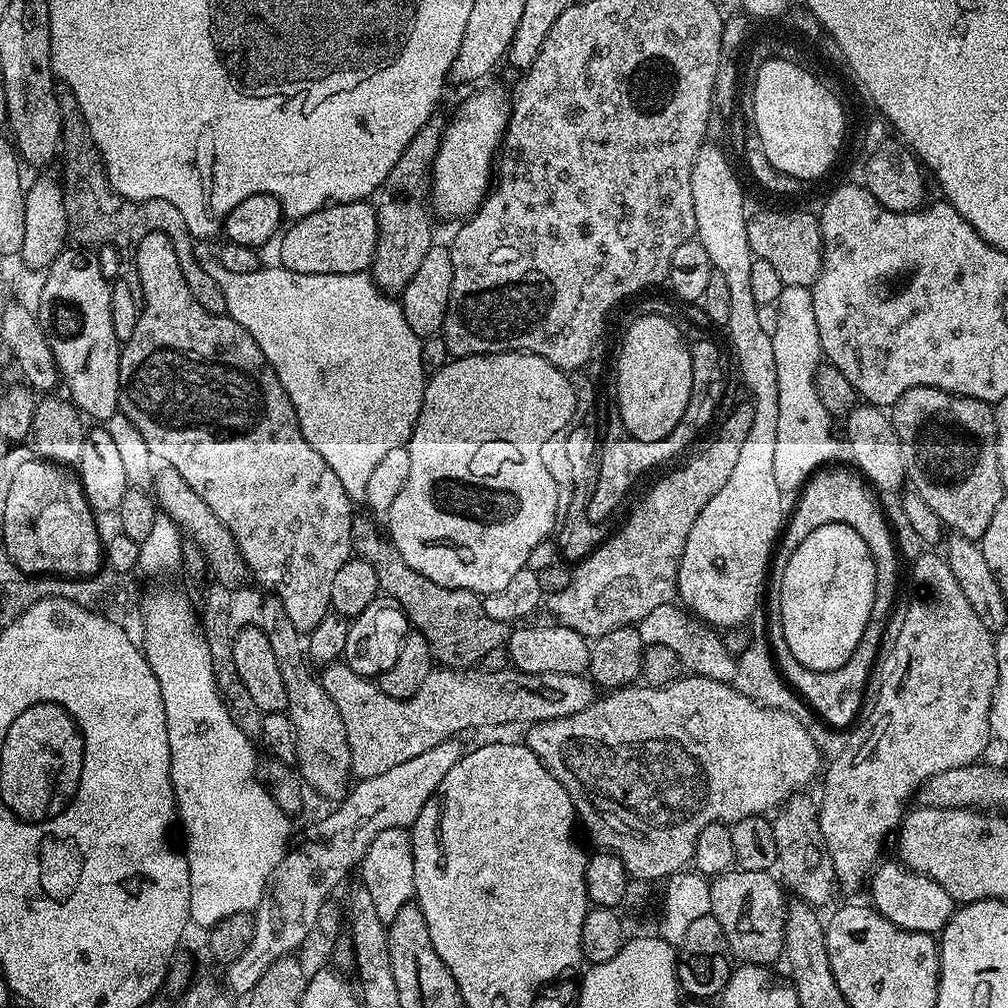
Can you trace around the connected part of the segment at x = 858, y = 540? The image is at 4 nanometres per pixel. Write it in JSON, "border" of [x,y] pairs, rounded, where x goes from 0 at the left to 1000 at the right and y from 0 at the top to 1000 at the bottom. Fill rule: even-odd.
{"border":[[[816,520],[782,551],[776,569],[776,625],[784,649],[809,667],[831,665],[847,649],[867,601],[869,563],[859,538],[838,520]]]}

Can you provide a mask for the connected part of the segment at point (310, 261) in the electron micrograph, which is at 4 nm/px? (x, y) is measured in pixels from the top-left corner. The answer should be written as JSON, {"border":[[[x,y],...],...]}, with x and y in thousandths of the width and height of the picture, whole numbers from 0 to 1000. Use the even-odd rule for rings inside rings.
{"border":[[[348,198],[345,202],[327,202],[312,212],[289,219],[281,227],[276,238],[277,261],[296,272],[364,271],[369,264],[374,240],[375,220],[368,201]]]}

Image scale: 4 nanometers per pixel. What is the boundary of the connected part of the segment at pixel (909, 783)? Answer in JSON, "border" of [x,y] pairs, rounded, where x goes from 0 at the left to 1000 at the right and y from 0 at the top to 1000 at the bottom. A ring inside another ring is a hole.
{"border":[[[917,546],[904,557],[909,588],[893,615],[893,624],[885,635],[881,652],[879,647],[872,660],[873,684],[869,687],[869,699],[861,711],[858,709],[840,727],[837,743],[826,752],[822,762],[820,759],[815,772],[817,791],[812,794],[813,822],[834,882],[849,881],[862,872],[874,852],[873,840],[877,832],[892,822],[919,772],[927,772],[927,768],[935,768],[935,764],[969,757],[980,742],[980,734],[985,733],[982,700],[990,681],[986,627],[979,623],[974,613],[970,613],[970,609],[966,609],[958,589],[954,589],[946,569],[942,569],[942,562],[936,551],[929,549],[928,552],[925,548],[928,547]]]}

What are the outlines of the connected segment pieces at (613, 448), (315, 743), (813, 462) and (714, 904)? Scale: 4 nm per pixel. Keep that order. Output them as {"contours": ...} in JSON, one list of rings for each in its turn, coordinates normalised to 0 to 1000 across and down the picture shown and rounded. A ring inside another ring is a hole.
{"contours":[[[[687,353],[687,390],[685,399],[669,427],[661,435],[653,438],[637,438],[631,437],[619,425],[615,414],[615,407],[610,403],[604,403],[599,413],[603,416],[603,426],[599,429],[599,441],[595,444],[595,456],[593,452],[593,464],[595,469],[591,472],[591,480],[586,481],[587,492],[583,496],[583,509],[591,520],[598,521],[599,515],[614,502],[619,496],[619,491],[627,484],[627,479],[638,468],[659,460],[662,456],[670,454],[674,448],[679,448],[687,440],[687,436],[694,429],[698,416],[706,409],[704,389],[710,389],[714,385],[714,363],[716,353]]],[[[266,589],[258,599],[256,621],[267,634],[268,645],[275,654],[276,665],[285,688],[285,707],[293,724],[293,759],[299,775],[310,780],[319,791],[336,796],[346,785],[348,775],[347,742],[343,722],[335,700],[327,692],[316,674],[308,669],[305,661],[307,633],[292,617],[276,592]]],[[[778,284],[776,292],[769,300],[772,308],[772,324],[768,326],[766,332],[766,342],[768,343],[768,360],[772,363],[772,443],[768,446],[768,478],[772,478],[772,486],[779,490],[793,489],[798,483],[798,479],[802,476],[807,468],[818,463],[829,451],[832,450],[833,444],[835,448],[835,440],[829,438],[829,429],[825,426],[827,414],[825,410],[819,407],[816,402],[815,395],[813,394],[813,389],[810,386],[810,370],[815,361],[815,350],[813,348],[813,332],[812,331],[812,318],[808,316],[808,300],[806,299],[806,288],[803,284]]],[[[723,863],[717,865],[715,869],[709,870],[704,876],[704,899],[706,900],[705,909],[712,911],[712,919],[716,919],[716,927],[720,927],[720,935],[724,938],[727,949],[731,953],[738,956],[757,956],[759,958],[769,957],[769,952],[772,953],[778,946],[778,920],[780,919],[780,907],[782,906],[782,897],[778,888],[780,888],[779,882],[776,880],[775,874],[771,872],[769,868],[766,870],[765,864],[760,865],[739,865],[737,863]]]]}

